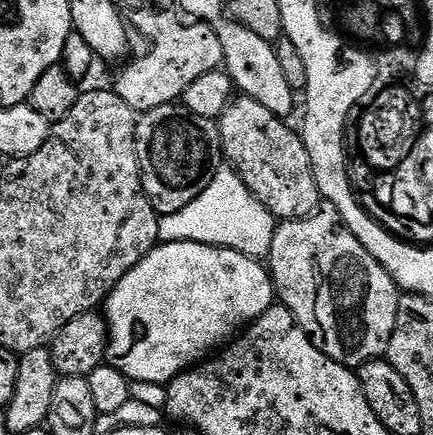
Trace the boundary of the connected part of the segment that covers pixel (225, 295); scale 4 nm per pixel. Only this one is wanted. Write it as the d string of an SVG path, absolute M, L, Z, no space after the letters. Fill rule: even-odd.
M162 243L157 247L153 247L153 249L114 286L114 291L106 298L104 304L104 318L106 321L106 363L126 375L126 378L130 381L150 382L163 385L169 384L170 380L174 379L180 372L188 371L191 367L201 364L219 345L233 340L243 328L253 323L255 319L259 319L269 307L275 306L275 303L276 292L274 290L274 282L270 279L269 270L267 270L259 260L251 259L250 256L242 255L238 251L229 251L227 247L209 247L206 243Z

